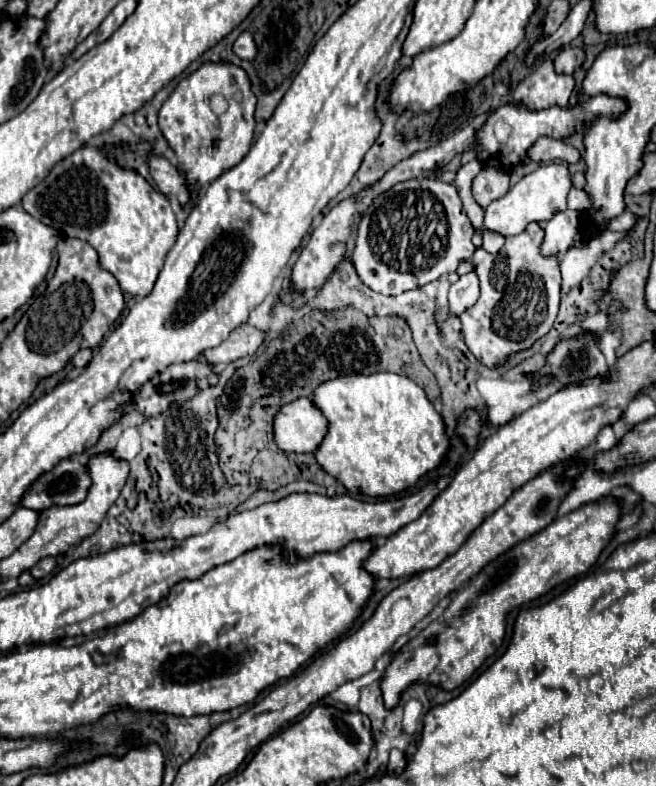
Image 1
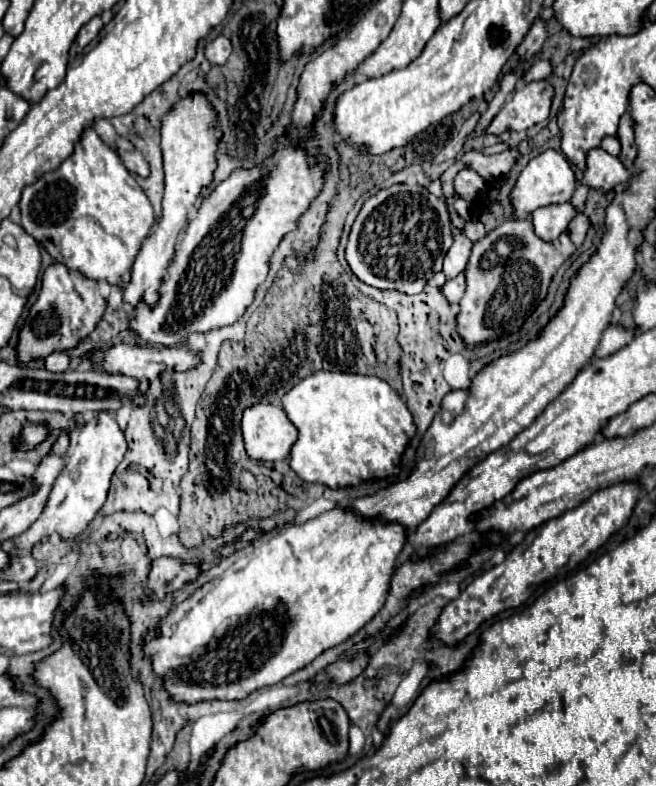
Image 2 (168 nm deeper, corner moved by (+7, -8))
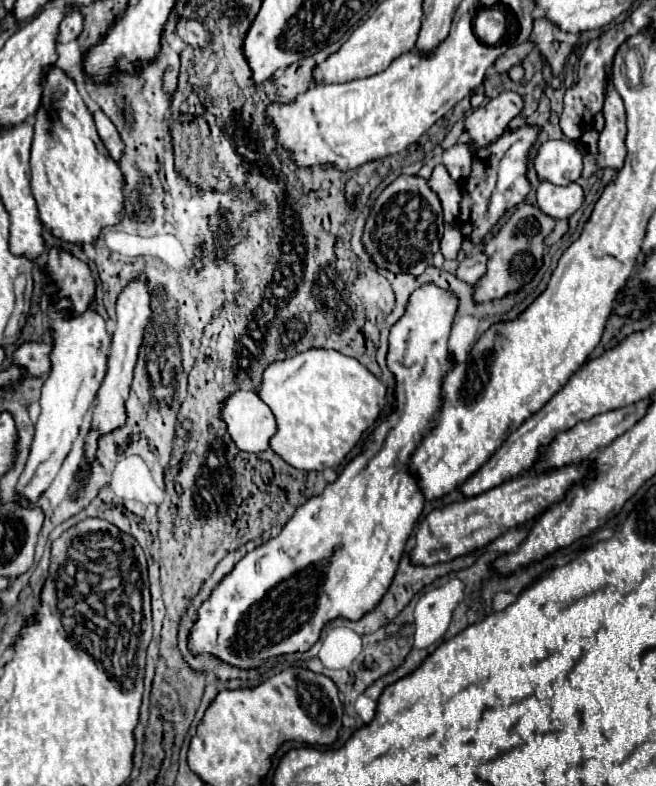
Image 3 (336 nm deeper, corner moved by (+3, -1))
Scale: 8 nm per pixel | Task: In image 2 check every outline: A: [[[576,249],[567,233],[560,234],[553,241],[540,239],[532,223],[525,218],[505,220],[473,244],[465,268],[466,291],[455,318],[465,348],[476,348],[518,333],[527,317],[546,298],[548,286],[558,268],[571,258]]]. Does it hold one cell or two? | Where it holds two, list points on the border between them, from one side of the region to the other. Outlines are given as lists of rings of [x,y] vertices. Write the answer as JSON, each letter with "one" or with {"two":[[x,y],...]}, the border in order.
{"A":"one"}

